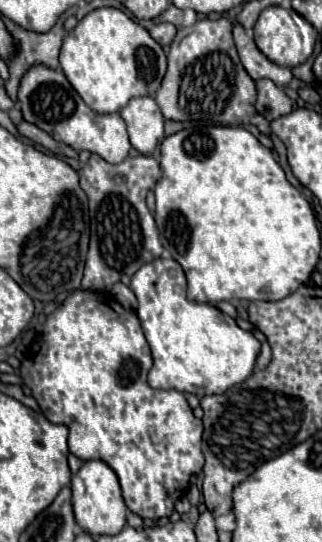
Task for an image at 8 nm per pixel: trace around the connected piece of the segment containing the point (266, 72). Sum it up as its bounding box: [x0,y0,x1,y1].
[233,27,291,85]

